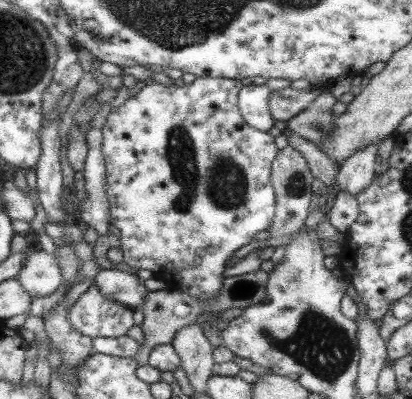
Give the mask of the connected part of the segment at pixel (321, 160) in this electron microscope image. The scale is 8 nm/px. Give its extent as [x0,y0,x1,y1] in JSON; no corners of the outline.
[287,132,337,191]

